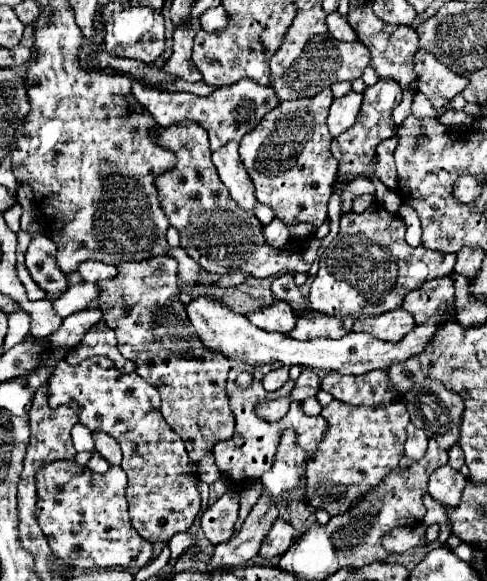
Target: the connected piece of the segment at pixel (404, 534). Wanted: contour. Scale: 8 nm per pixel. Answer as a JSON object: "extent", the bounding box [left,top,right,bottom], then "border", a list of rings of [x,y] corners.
{"extent":[383,526,425,552],"border":[[[415,526],[415,528],[395,528],[383,538],[383,546],[387,546],[389,552],[407,552],[415,546],[425,546],[425,526]]]}

